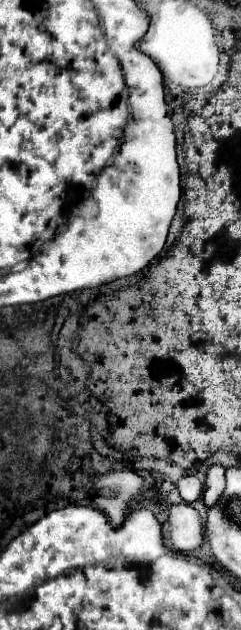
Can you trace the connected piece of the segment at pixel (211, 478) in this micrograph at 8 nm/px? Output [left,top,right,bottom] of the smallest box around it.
[204,465,224,507]

